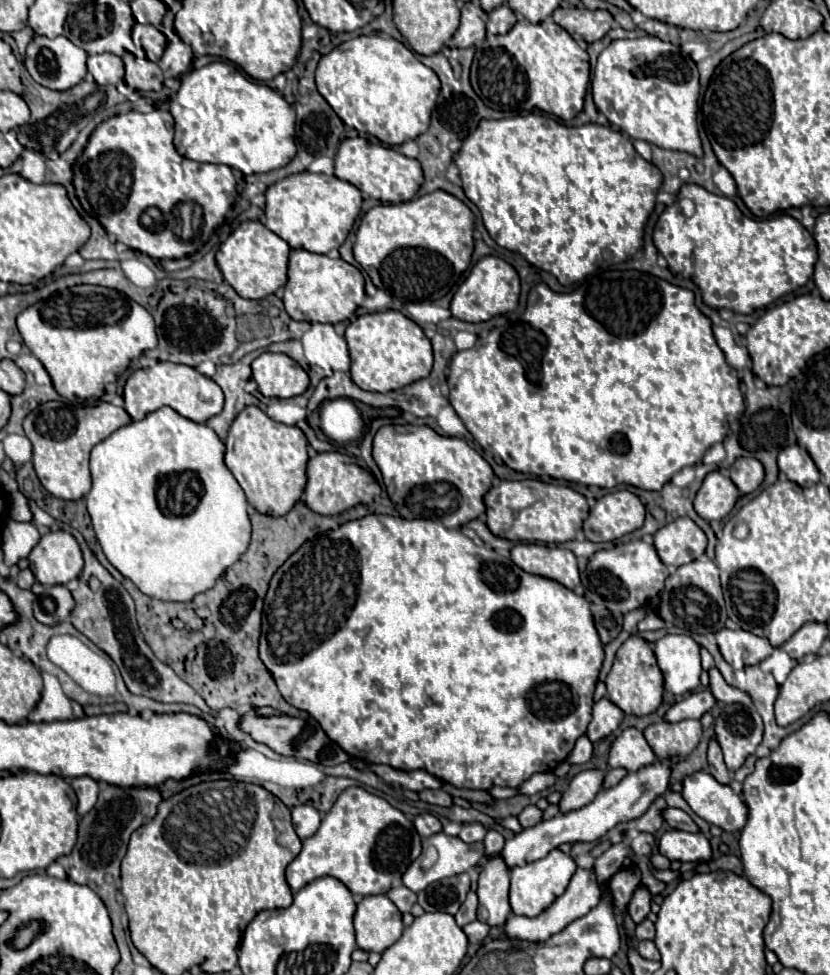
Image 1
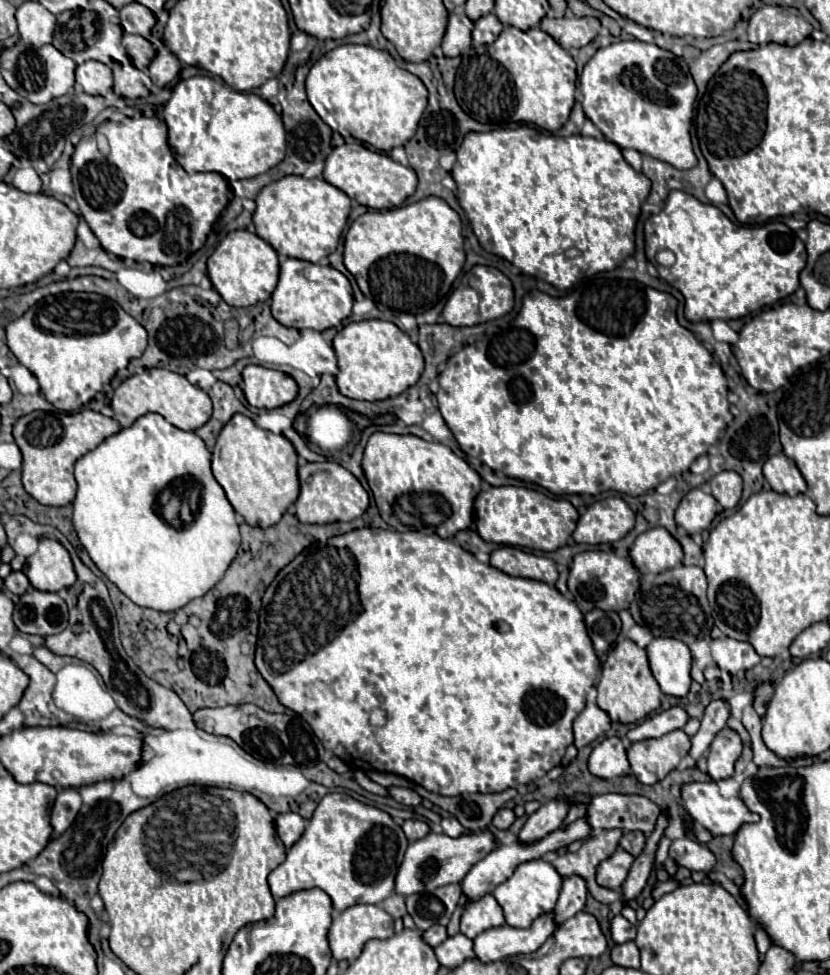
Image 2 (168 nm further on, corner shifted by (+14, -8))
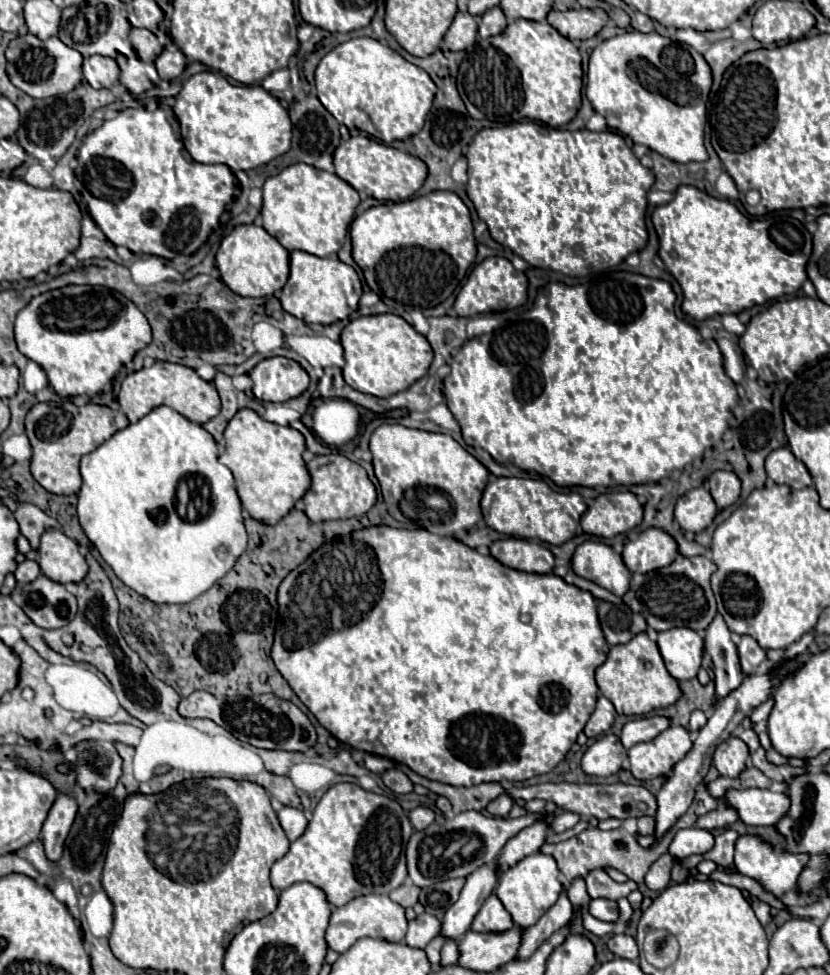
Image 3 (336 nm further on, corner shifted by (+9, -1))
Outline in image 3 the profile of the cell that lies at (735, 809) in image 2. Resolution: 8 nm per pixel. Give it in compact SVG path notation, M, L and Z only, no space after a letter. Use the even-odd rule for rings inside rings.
M730 790L726 794L726 806L736 808L740 820L750 826L770 826L778 824L790 808L790 798L786 792L772 790Z

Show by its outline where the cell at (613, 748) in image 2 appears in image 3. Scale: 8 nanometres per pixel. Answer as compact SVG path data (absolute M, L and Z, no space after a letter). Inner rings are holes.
M606 734L604 738L596 740L582 756L582 770L588 776L612 776L622 768L622 762L626 758L626 750L622 748L622 742L614 734Z

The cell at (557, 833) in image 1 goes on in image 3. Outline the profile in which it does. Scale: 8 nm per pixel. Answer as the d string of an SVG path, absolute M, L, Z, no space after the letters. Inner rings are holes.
M482 866L478 872L466 878L466 886L460 892L460 898L444 912L440 936L458 940L458 936L466 934L472 926L474 916L478 914L482 902L492 894L496 884L496 866Z

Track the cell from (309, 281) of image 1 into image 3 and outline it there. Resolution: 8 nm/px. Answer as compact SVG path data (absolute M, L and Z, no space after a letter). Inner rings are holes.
M302 250L290 252L290 278L280 294L280 304L288 314L308 324L328 326L338 320L348 320L358 308L360 294L362 282L352 266L338 258L320 258Z

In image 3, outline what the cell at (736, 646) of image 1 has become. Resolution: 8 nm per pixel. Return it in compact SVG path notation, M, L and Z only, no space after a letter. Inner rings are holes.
M740 636L738 654L744 674L752 674L766 660L766 652L758 646L758 642L752 636Z

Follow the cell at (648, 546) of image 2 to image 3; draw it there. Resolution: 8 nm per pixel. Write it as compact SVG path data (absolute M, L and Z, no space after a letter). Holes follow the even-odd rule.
M648 528L636 540L632 540L624 546L622 560L630 572L646 574L646 572L652 572L654 568L664 568L666 564L672 564L676 554L678 554L678 546L670 534L666 534L664 530L658 530L658 528Z

